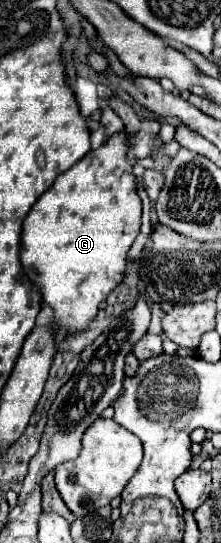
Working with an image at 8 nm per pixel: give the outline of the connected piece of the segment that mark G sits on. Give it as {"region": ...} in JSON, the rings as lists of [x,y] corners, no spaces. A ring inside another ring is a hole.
{"region":[[[121,130],[117,132],[117,136],[109,136],[109,140],[105,144],[101,144],[99,148],[95,148],[89,154],[83,156],[83,160],[79,160],[77,164],[73,164],[73,168],[69,168],[67,172],[61,172],[61,176],[57,176],[57,180],[53,182],[53,188],[47,188],[45,194],[41,194],[37,198],[37,202],[33,204],[33,208],[29,210],[25,222],[23,222],[23,236],[21,236],[21,264],[23,264],[23,270],[25,274],[29,276],[29,280],[33,284],[39,286],[41,294],[43,294],[43,302],[47,302],[53,312],[55,312],[55,330],[59,332],[61,328],[67,330],[67,332],[81,332],[87,328],[89,320],[99,312],[101,304],[105,302],[107,294],[123,280],[123,272],[125,272],[125,258],[127,258],[127,252],[133,244],[133,240],[137,238],[139,234],[139,226],[141,226],[141,198],[137,194],[137,180],[135,180],[135,174],[133,174],[133,164],[129,162],[129,132]]]}

